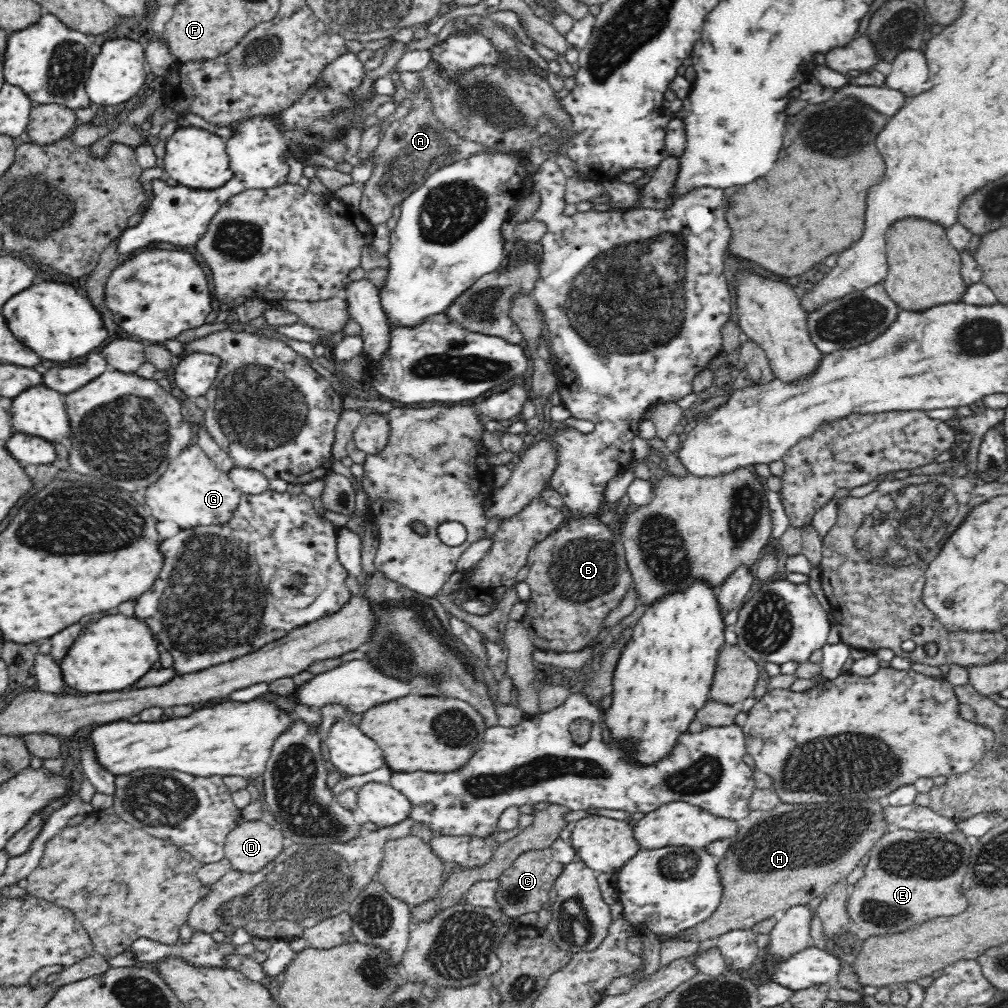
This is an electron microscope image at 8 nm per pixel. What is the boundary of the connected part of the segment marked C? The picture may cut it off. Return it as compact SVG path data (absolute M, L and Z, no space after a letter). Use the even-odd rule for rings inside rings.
M549 848L528 850L519 854L518 858L497 878L499 886L496 890L496 901L500 905L498 912L510 918L511 923L527 912L538 913L542 910L542 905L548 902L550 888L562 871L563 864L552 859Z

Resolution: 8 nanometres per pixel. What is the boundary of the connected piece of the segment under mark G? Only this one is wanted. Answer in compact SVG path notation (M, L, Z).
M197 444L190 445L168 466L168 470L146 490L146 504L152 516L160 522L172 520L181 529L195 526L212 526L229 523L243 494L229 478L218 469Z

